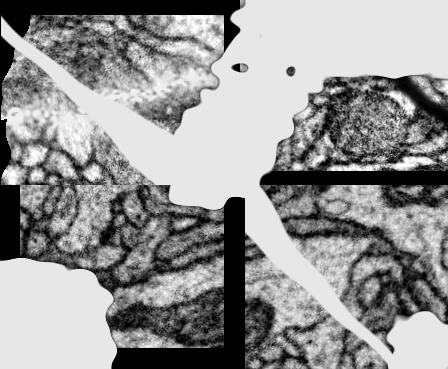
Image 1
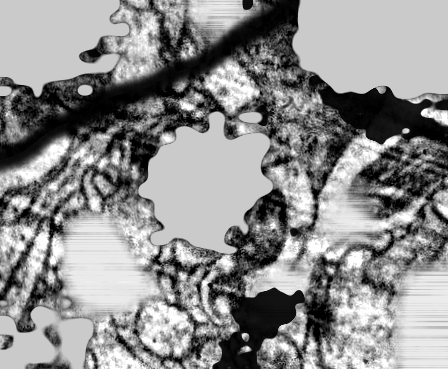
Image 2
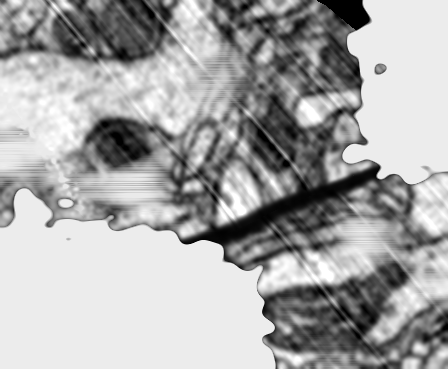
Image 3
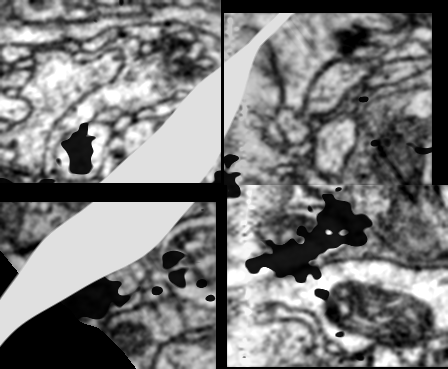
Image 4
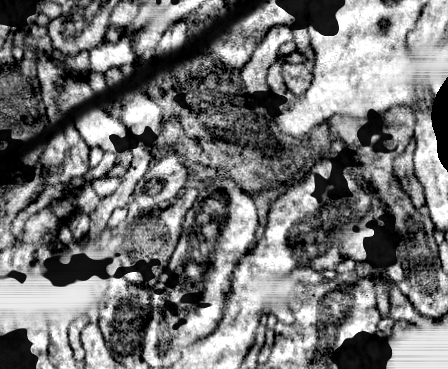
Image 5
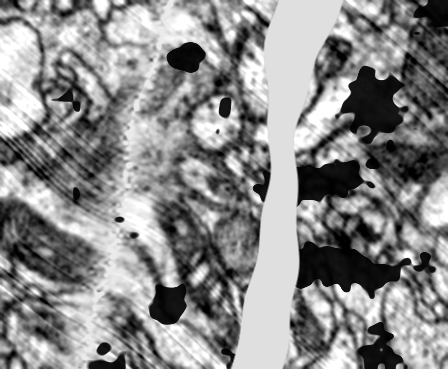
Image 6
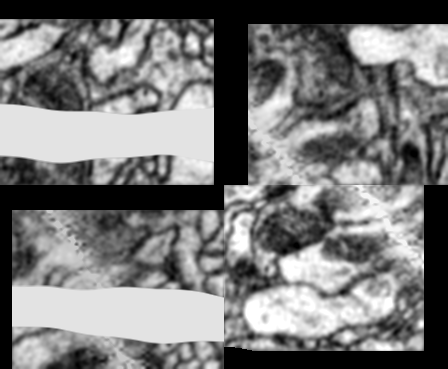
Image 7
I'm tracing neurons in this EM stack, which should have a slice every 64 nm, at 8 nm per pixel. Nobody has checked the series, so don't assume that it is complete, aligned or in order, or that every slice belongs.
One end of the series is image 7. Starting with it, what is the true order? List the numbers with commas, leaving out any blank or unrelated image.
7, 5, 6, 4, 2, 3, 1

